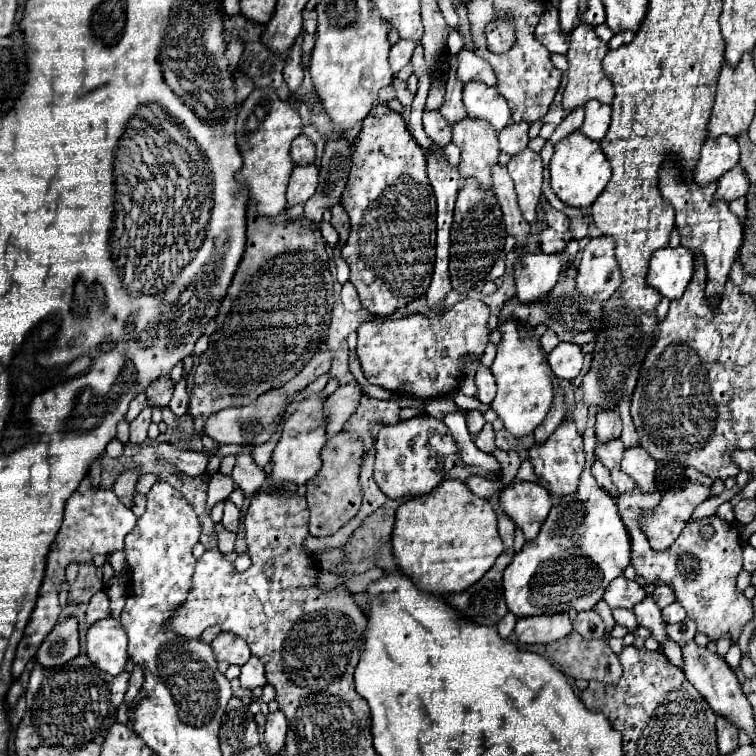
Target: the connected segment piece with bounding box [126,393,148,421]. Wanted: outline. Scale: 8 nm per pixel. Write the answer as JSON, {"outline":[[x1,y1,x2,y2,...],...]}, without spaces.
{"outline":[[138,393,134,399,132,399,132,403,130,403,130,407,128,407,128,413,126,413,126,419,128,421,132,421,132,419,136,419,138,417,138,413,144,409,148,405,148,401,146,401,146,393]]}

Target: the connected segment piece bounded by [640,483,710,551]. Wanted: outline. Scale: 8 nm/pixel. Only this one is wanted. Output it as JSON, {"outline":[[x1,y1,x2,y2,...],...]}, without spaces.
{"outline":[[686,483,682,489,664,491,658,507,640,519,640,527,644,527,650,545,660,551,672,545,684,525,690,521,696,505,700,505,708,497,710,489,700,483]]}

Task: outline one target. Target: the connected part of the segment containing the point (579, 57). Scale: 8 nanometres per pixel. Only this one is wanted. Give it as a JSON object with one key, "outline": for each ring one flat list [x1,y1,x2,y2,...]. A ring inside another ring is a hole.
{"outline":[[578,23,572,31,572,35,568,37,568,83,566,89,562,93,562,107,566,111,574,111,582,105,586,105,590,99,596,99,604,105,610,105,614,99,614,87,612,81,602,73,602,59,608,53,608,43,604,43,602,39,596,37,596,33,592,31,592,25,586,23]]}

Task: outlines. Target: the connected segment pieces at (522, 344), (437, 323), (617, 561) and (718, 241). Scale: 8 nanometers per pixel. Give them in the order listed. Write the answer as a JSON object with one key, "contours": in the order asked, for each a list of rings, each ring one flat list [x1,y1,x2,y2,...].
{"contours":[[[512,319,500,325,502,341,498,343,498,353,490,367,498,385,498,393,490,403,490,407,496,411,498,419,504,423,504,429,516,439,530,435,544,421,554,401,552,385,548,383,548,363,540,345,540,338,546,330,547,327,544,324,538,325,534,329,534,339,522,341,516,335,516,325,512,323]],[[464,299,446,309,440,319,428,319,424,315,408,315,404,319,388,319,388,321,366,321,358,327,358,359,362,363,364,377,382,389,400,393,400,395,414,395,422,399,442,397,454,387,462,383,462,357,466,355,480,355,488,345,488,307,478,299]],[[586,465,578,491,560,499,538,537,526,541,504,571,504,599,516,617,590,611,606,587,630,565,630,535,618,513,618,501,602,489]],[[668,159,664,163,664,171,660,175,660,195,674,207,676,213,676,229,680,233,680,245,690,249,694,255,702,255,708,271,706,297,712,309,720,303,720,295,728,283,730,269,738,257,742,245,742,223,730,213,728,203,712,203,712,191,716,191,716,183,708,187,696,187,692,181,682,181,678,167]]]}

